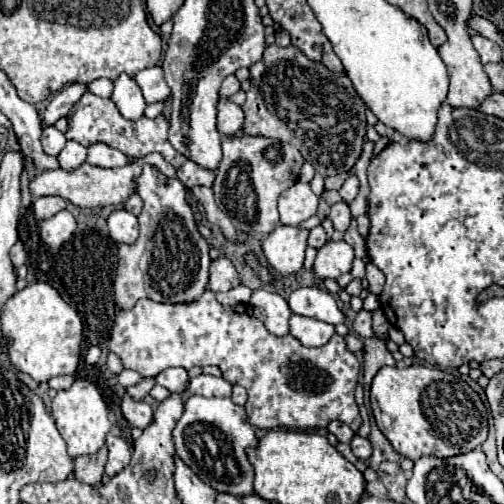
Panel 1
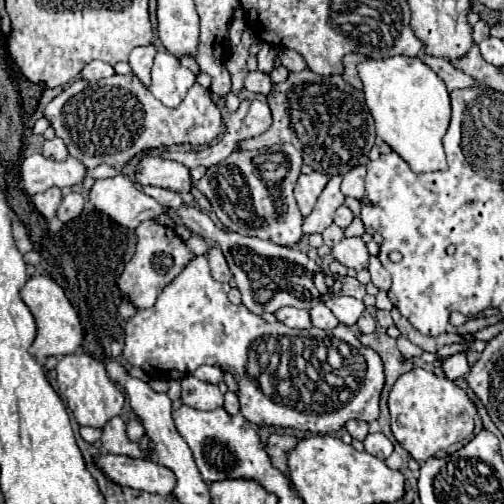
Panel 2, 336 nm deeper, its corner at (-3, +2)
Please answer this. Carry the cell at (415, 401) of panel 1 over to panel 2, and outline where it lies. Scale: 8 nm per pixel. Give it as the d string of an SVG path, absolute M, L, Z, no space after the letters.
M413 368L395 382L389 394L389 410L395 440L417 462L425 462L427 458L445 458L463 448L475 436L477 408L469 400L467 392L455 386L453 380L423 368Z

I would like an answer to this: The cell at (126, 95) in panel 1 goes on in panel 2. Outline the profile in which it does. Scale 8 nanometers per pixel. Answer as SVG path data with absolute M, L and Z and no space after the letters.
M147 44L147 46L137 46L129 56L129 64L131 64L133 72L139 76L139 80L145 86L149 86L149 74L151 74L155 52L157 52L155 44Z

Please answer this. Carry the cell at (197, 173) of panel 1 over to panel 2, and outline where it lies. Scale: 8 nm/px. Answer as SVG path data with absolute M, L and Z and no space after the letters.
M311 70L291 72L285 82L275 84L267 102L273 110L273 126L261 136L241 142L239 148L259 150L291 142L303 154L305 164L327 176L343 176L349 168L369 162L369 150L375 144L373 116L363 92L355 90L341 76L325 78Z

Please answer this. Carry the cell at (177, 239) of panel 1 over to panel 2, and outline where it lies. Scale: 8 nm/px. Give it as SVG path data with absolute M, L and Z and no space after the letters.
M155 220L141 222L137 228L137 250L129 264L123 268L117 282L123 300L129 300L135 308L151 308L159 292L189 264L191 258L193 254L171 228L165 228Z

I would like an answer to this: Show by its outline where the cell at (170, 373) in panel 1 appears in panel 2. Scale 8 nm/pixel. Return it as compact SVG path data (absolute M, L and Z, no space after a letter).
M199 366L193 376L197 376L203 382L211 382L211 384L219 384L223 380L223 370L219 366Z

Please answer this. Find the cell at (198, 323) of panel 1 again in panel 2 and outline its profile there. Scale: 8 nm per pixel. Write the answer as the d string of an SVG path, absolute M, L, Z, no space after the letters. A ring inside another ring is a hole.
M195 256L185 270L167 284L161 294L157 296L157 302L147 310L137 310L135 318L131 318L125 326L125 350L123 356L131 366L139 366L147 370L149 378L161 378L161 380L181 380L187 374L193 374L199 366L221 366L225 372L231 372L239 384L239 402L241 402L241 414L251 424L267 424L267 426L281 426L281 428L295 428L301 432L311 434L331 434L339 432L347 420L365 420L373 422L379 416L379 396L385 384L383 374L383 362L381 356L377 358L377 352L371 348L365 348L355 332L339 324L333 328L333 338L339 338L343 342L349 342L353 348L353 356L345 360L343 368L329 370L327 360L317 360L315 352L319 346L319 328L309 330L295 330L281 322L265 322L261 316L249 312L243 304L231 304L227 300L229 284L221 284L211 278L207 256ZM251 340L253 340L253 366L249 366L249 352L251 352Z

